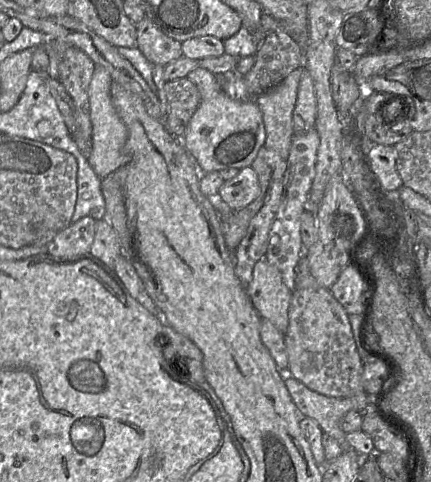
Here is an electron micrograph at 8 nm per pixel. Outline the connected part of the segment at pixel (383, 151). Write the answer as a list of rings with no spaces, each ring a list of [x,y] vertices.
[[[368,144],[367,161],[383,190],[396,195],[403,181],[396,168],[394,146]]]

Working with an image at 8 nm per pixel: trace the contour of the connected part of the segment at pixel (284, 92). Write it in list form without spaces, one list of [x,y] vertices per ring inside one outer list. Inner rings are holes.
[[[297,68],[280,84],[256,98],[266,131],[265,146],[286,160],[294,137],[293,112],[304,68]]]

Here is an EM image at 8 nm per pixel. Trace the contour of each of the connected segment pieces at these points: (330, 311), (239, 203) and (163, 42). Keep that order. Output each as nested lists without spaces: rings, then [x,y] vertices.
[[[298,272],[296,276],[285,345],[288,355],[288,370],[285,373],[302,382],[310,390],[336,398],[351,397],[364,390],[361,383],[363,361],[353,335],[349,314],[331,291],[319,285],[311,273]]]
[[[252,166],[244,167],[234,178],[225,181],[219,196],[233,211],[238,211],[252,203],[260,195],[258,175]]]
[[[146,15],[136,29],[137,48],[154,66],[166,66],[183,56],[181,43],[164,34]]]

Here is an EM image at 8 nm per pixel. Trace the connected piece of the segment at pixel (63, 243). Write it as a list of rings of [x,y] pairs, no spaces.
[[[86,216],[58,232],[47,245],[48,254],[56,258],[72,258],[90,254],[96,233],[96,220]]]

